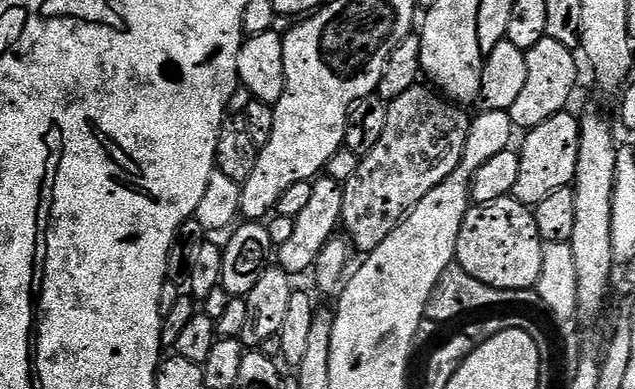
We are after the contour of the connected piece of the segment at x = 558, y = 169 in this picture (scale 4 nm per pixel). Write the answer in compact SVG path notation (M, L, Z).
M563 111L544 119L535 129L529 130L520 146L519 175L516 178L513 197L527 207L537 207L541 201L548 199L556 191L570 189L576 175L578 158L579 118L570 111Z

